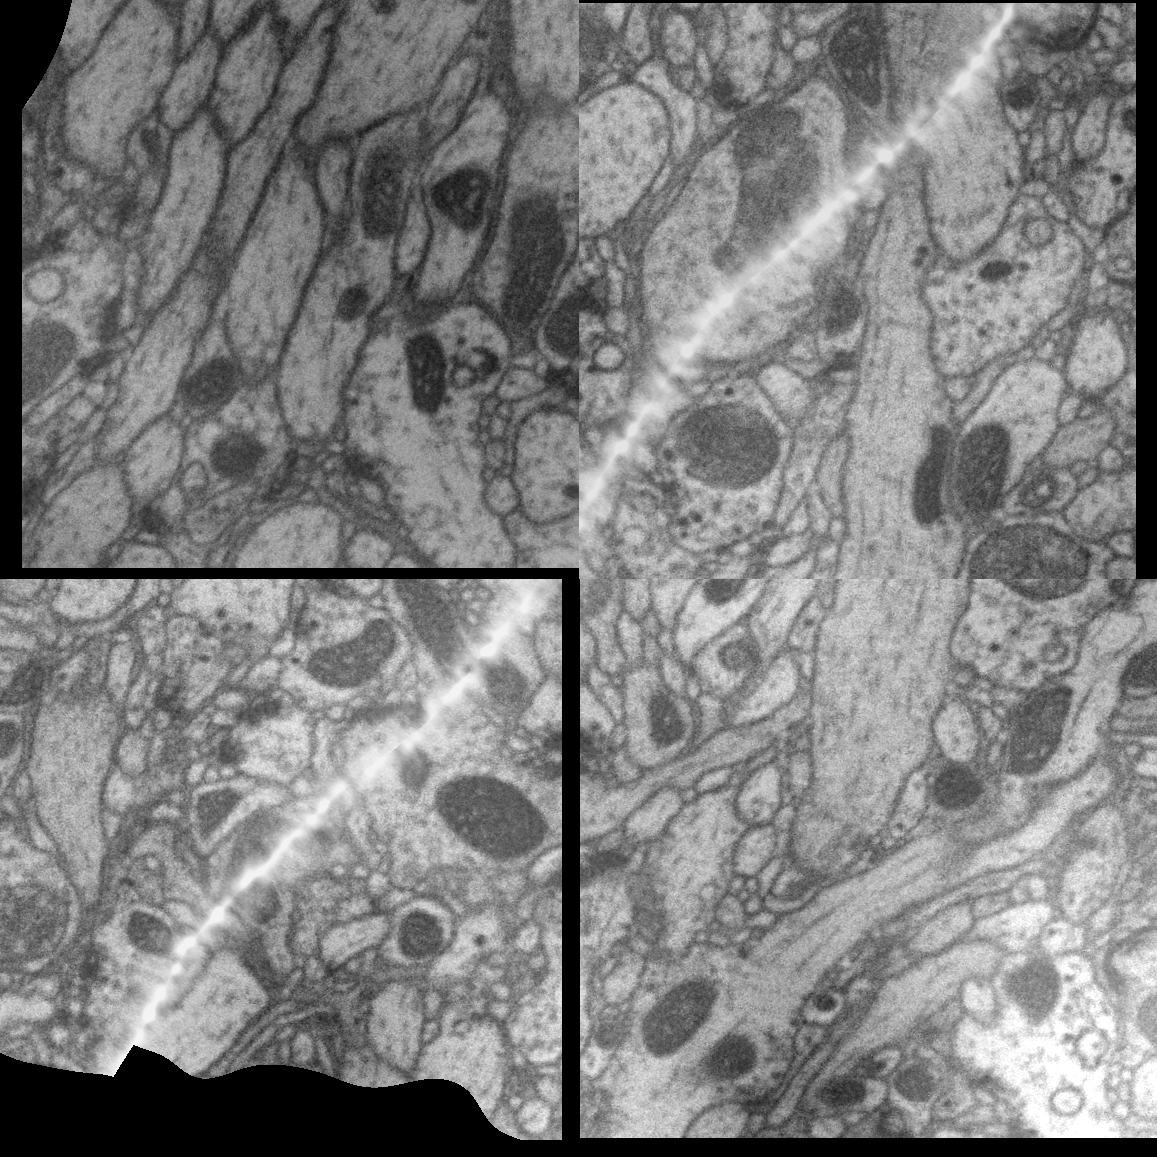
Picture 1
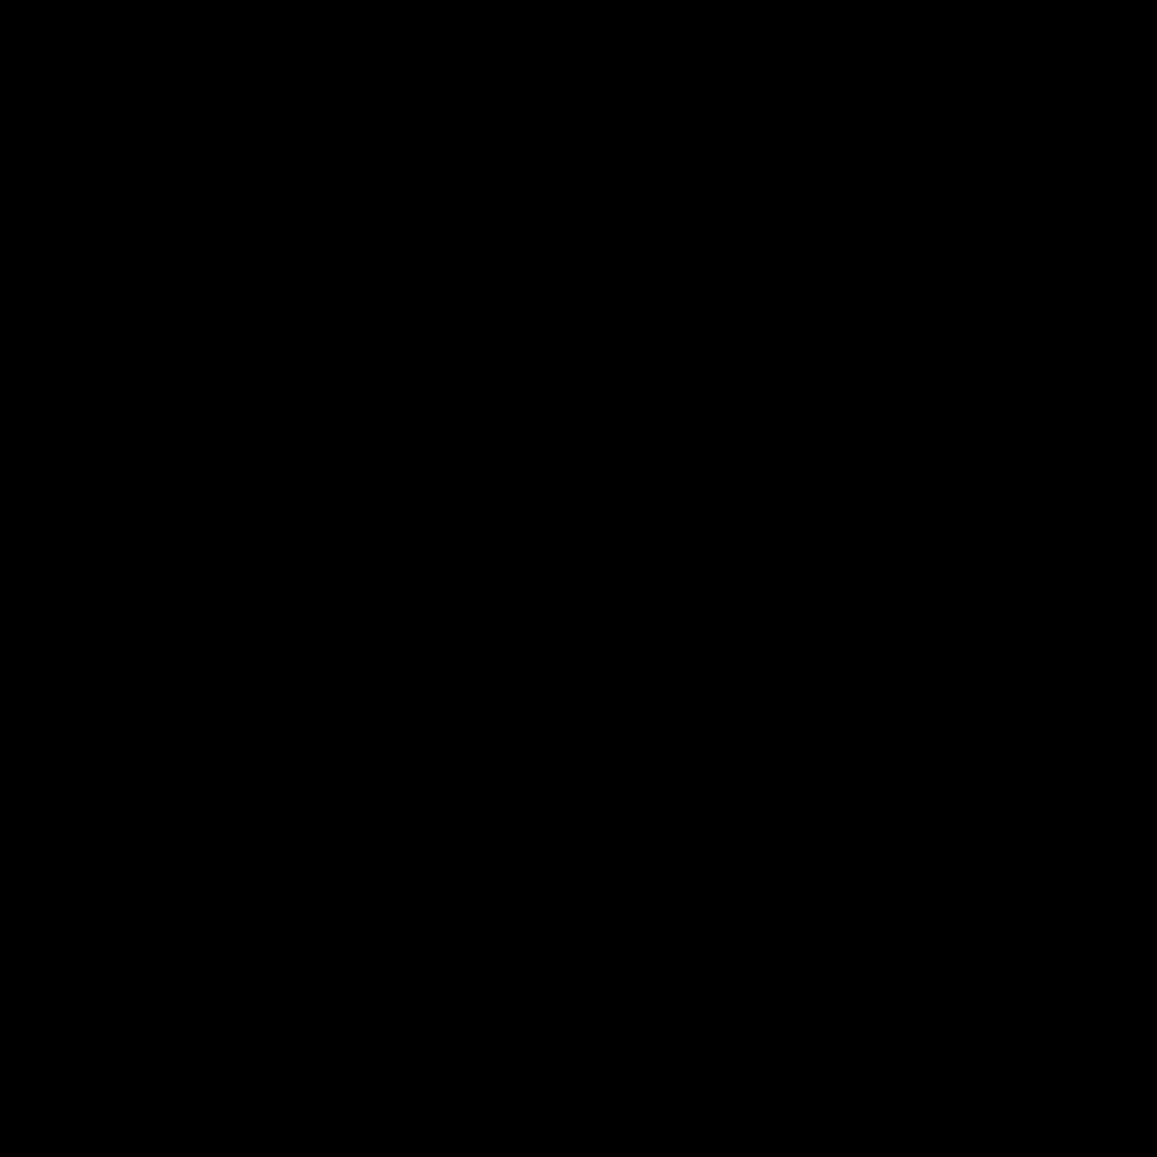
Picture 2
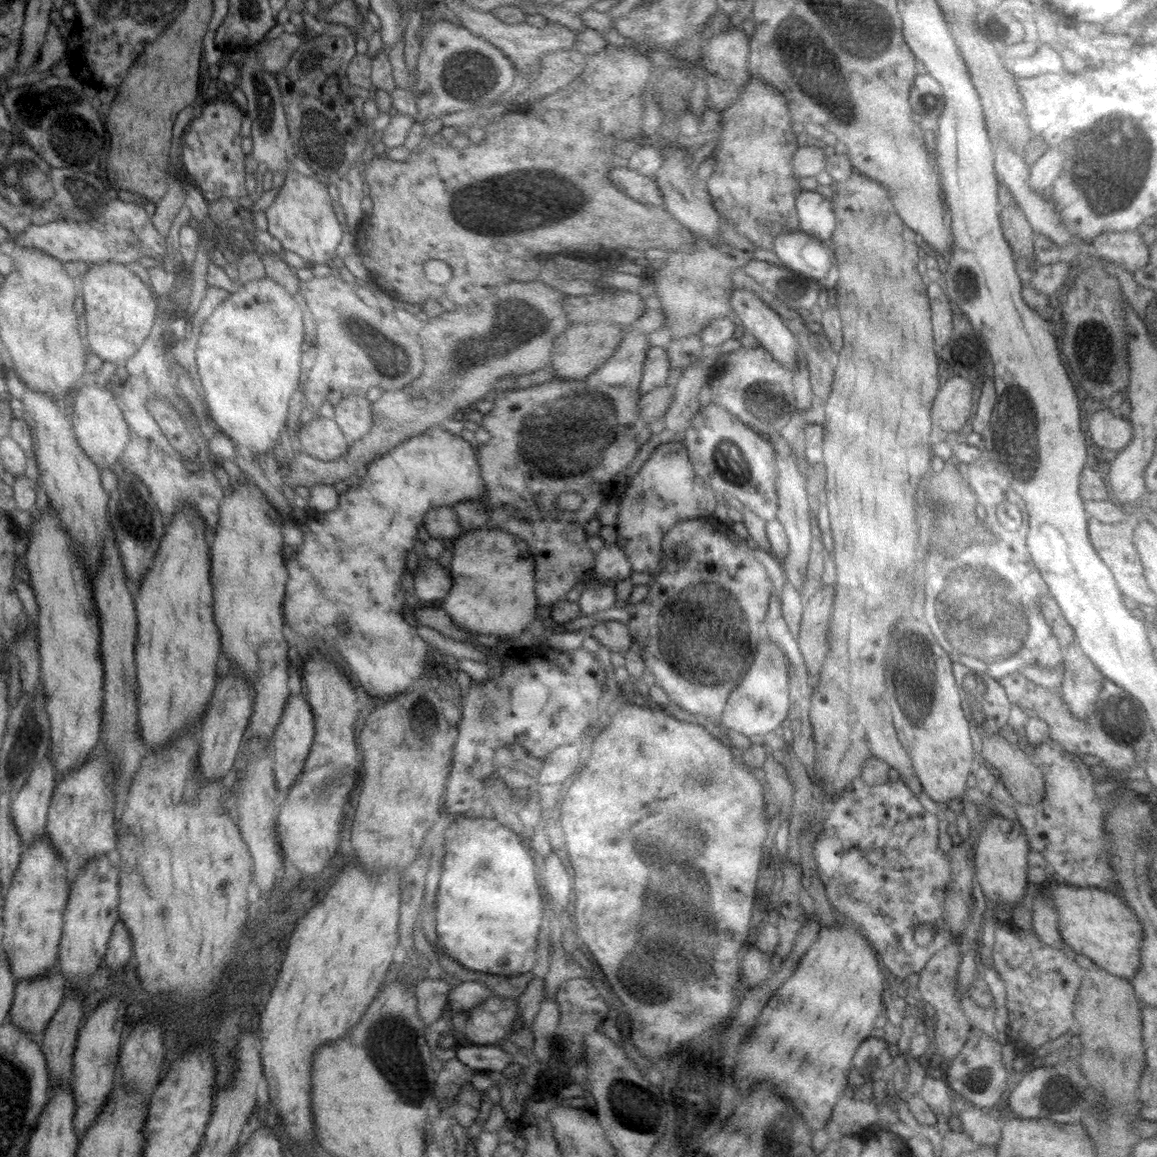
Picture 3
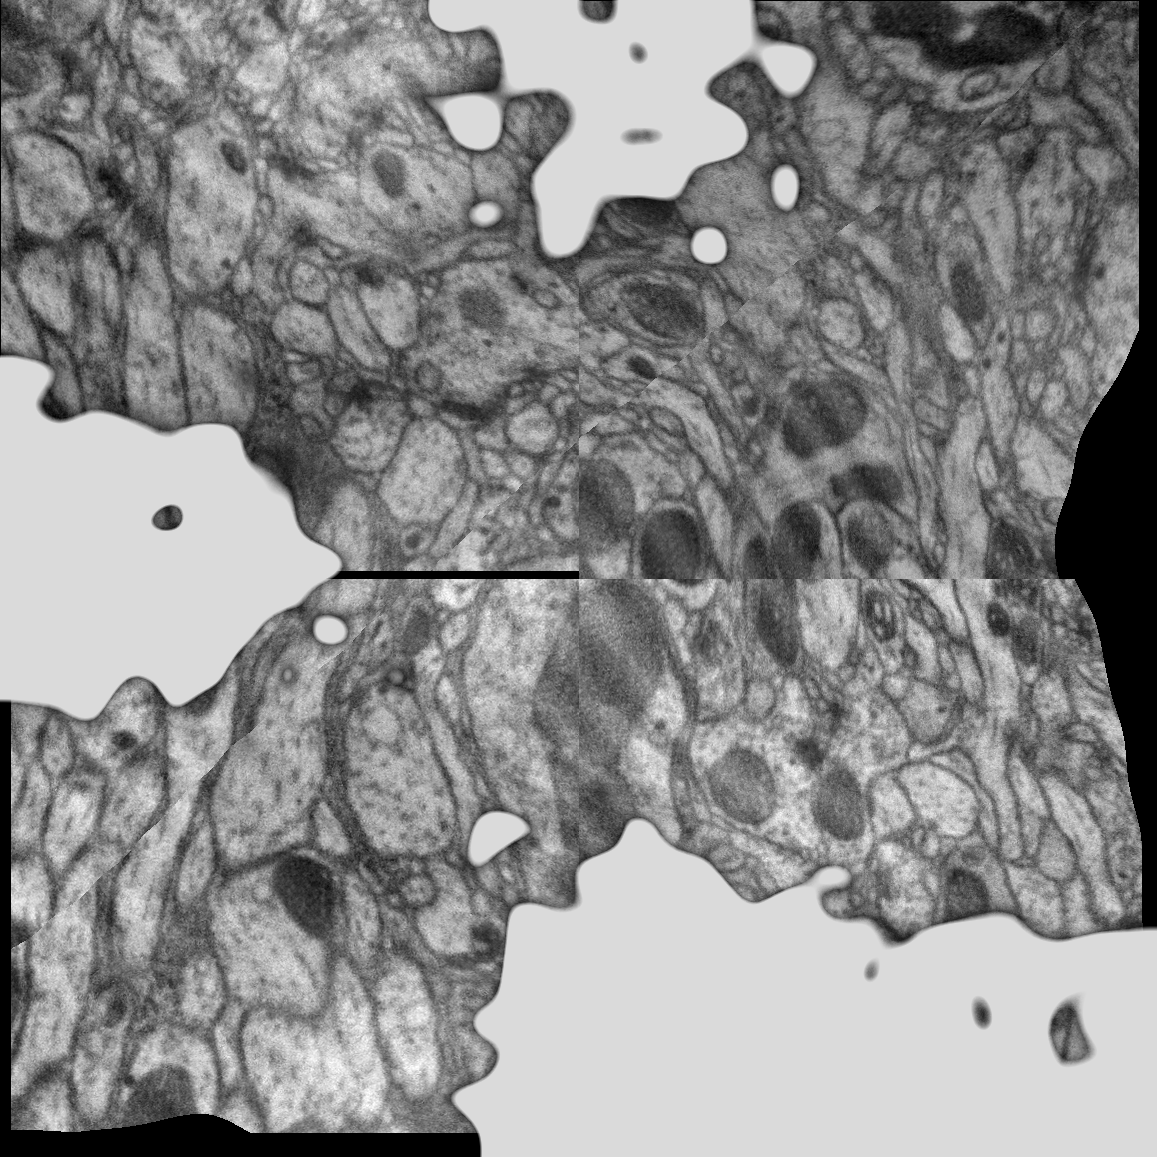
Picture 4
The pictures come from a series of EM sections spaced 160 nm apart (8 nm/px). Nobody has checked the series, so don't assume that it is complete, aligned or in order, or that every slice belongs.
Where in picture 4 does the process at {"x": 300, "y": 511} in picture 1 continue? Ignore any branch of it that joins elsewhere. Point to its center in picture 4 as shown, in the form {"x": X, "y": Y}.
{"x": 213, "y": 186}

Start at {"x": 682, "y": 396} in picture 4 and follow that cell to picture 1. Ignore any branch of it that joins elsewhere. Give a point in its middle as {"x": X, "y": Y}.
{"x": 720, "y": 598}

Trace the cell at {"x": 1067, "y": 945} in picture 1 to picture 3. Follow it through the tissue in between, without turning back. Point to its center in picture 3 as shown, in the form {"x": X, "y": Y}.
{"x": 1125, "y": 249}

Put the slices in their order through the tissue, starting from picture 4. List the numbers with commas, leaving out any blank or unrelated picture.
4, 3, 1

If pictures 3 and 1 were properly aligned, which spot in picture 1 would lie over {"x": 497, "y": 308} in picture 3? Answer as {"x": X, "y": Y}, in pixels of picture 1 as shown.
{"x": 485, "y": 704}

